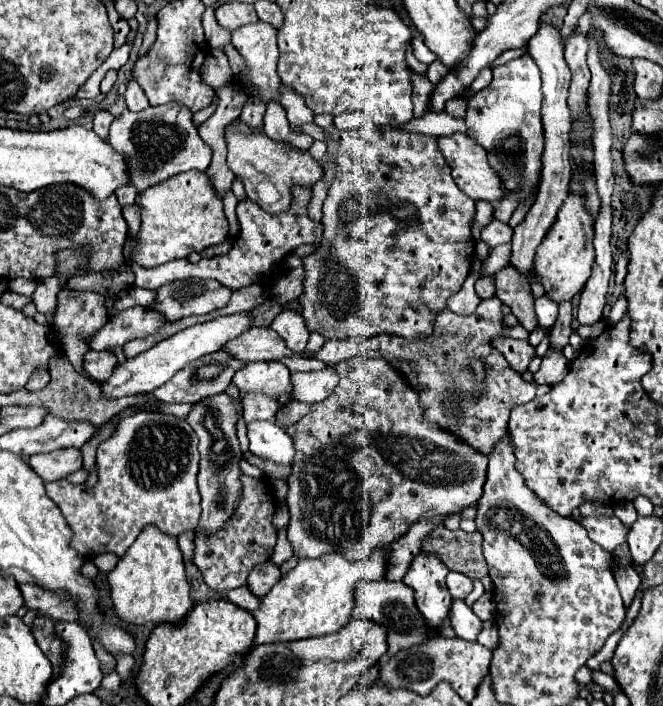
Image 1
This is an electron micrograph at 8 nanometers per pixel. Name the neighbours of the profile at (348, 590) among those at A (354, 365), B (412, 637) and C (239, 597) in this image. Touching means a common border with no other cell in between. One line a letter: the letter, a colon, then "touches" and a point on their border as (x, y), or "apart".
A: touches (345, 555)
B: touches (355, 591)
C: touches (257, 607)

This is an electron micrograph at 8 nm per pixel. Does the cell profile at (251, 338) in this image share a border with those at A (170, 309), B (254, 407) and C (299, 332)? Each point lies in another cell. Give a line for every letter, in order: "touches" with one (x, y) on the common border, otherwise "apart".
A: apart
B: apart
C: touches (284, 340)

